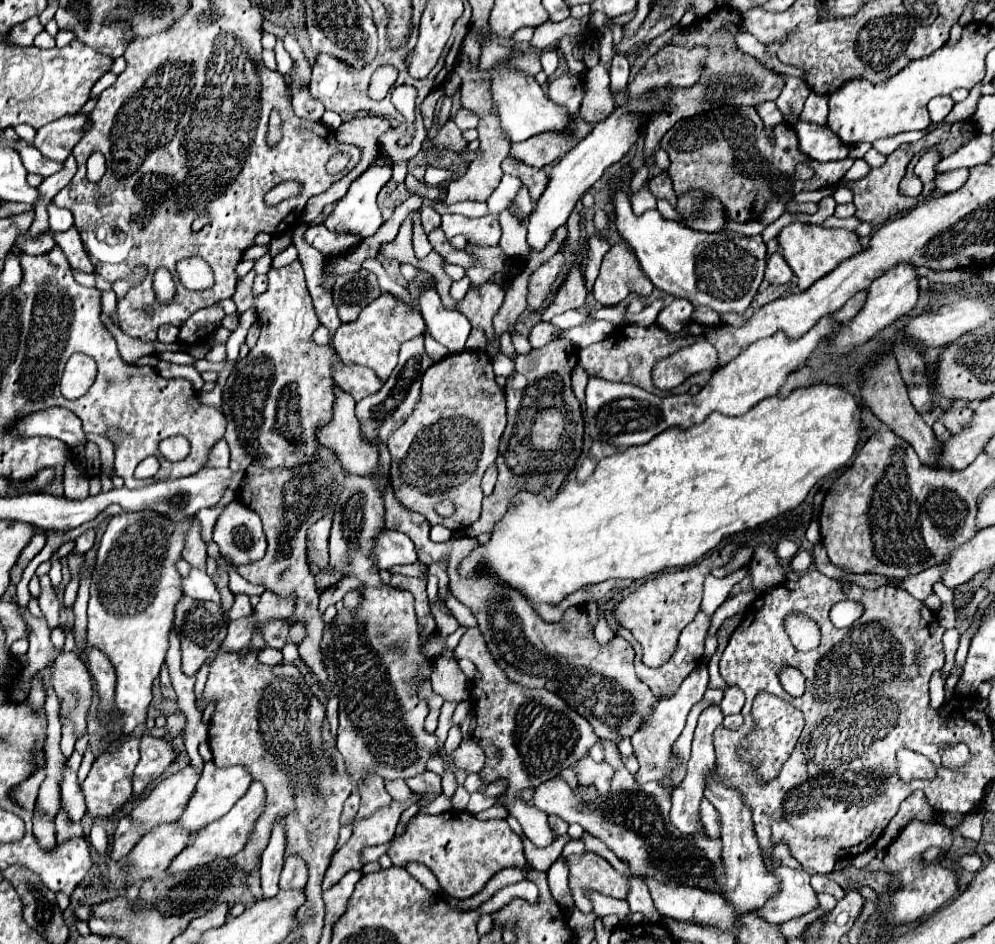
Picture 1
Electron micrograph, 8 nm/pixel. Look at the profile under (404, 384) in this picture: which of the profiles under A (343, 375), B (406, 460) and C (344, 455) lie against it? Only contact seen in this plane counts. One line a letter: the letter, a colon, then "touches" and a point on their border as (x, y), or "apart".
A: touches (371, 394)
B: touches (416, 405)
C: touches (360, 427)

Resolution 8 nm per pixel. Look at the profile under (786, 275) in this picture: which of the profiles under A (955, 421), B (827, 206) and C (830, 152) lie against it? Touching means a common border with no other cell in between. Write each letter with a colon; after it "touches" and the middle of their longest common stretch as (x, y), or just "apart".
A: apart
B: apart
C: apart

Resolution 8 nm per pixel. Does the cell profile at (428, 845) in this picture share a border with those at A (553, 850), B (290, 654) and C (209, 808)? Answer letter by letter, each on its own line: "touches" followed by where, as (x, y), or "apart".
A: touches (524, 853)
B: apart
C: apart

